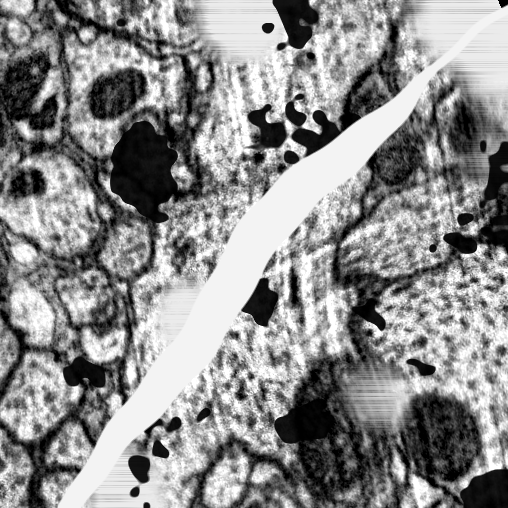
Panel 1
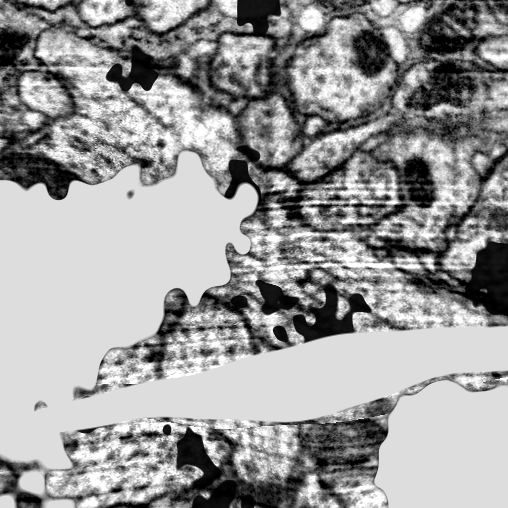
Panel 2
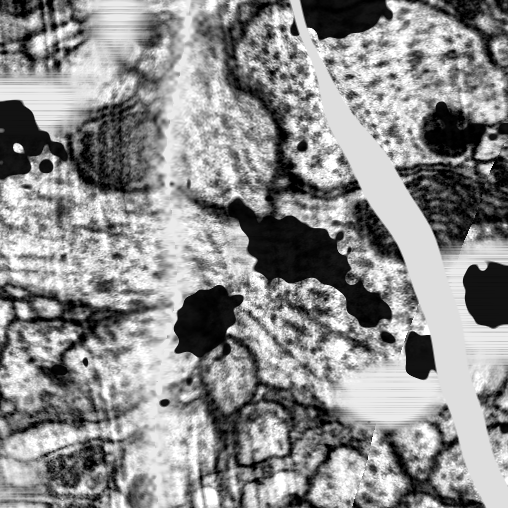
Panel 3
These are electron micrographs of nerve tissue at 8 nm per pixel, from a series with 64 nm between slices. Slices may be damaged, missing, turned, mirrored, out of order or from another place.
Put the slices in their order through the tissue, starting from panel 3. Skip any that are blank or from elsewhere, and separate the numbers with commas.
3, 2, 1

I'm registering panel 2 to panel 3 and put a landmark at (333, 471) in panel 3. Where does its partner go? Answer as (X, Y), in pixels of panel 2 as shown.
(176, 11)

